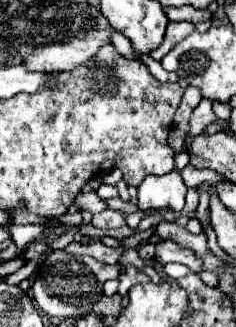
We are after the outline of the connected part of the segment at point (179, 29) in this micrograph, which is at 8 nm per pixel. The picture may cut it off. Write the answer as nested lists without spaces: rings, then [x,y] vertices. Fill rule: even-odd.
[[[169,23],[167,25],[167,31],[165,31],[163,43],[157,49],[151,51],[151,57],[155,61],[161,61],[163,55],[167,55],[171,47],[175,47],[175,43],[179,43],[181,39],[185,39],[193,31],[195,31],[195,25],[191,25],[191,23]]]

